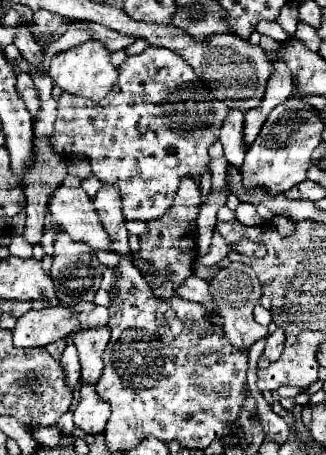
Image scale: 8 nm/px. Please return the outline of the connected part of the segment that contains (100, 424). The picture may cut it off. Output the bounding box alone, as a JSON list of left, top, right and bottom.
[74,382,110,434]

